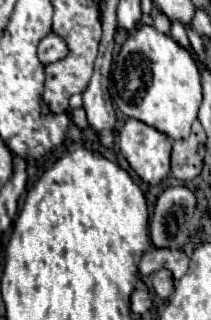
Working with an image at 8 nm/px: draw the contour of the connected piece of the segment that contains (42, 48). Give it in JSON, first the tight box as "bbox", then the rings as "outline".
{"bbox":[37,32,69,66],"outline":[[[51,32],[49,36],[45,36],[45,38],[41,40],[37,54],[39,54],[41,64],[47,66],[47,64],[51,64],[51,62],[57,62],[57,60],[65,58],[65,56],[69,54],[69,46],[65,44],[65,40],[63,40],[61,36],[57,36],[57,34]]]}

